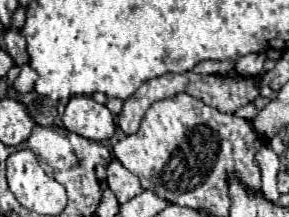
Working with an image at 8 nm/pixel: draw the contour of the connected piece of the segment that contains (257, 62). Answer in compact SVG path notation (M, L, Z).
M251 53L241 57L235 63L235 69L241 77L257 77L263 69L263 61L265 61L265 53Z

